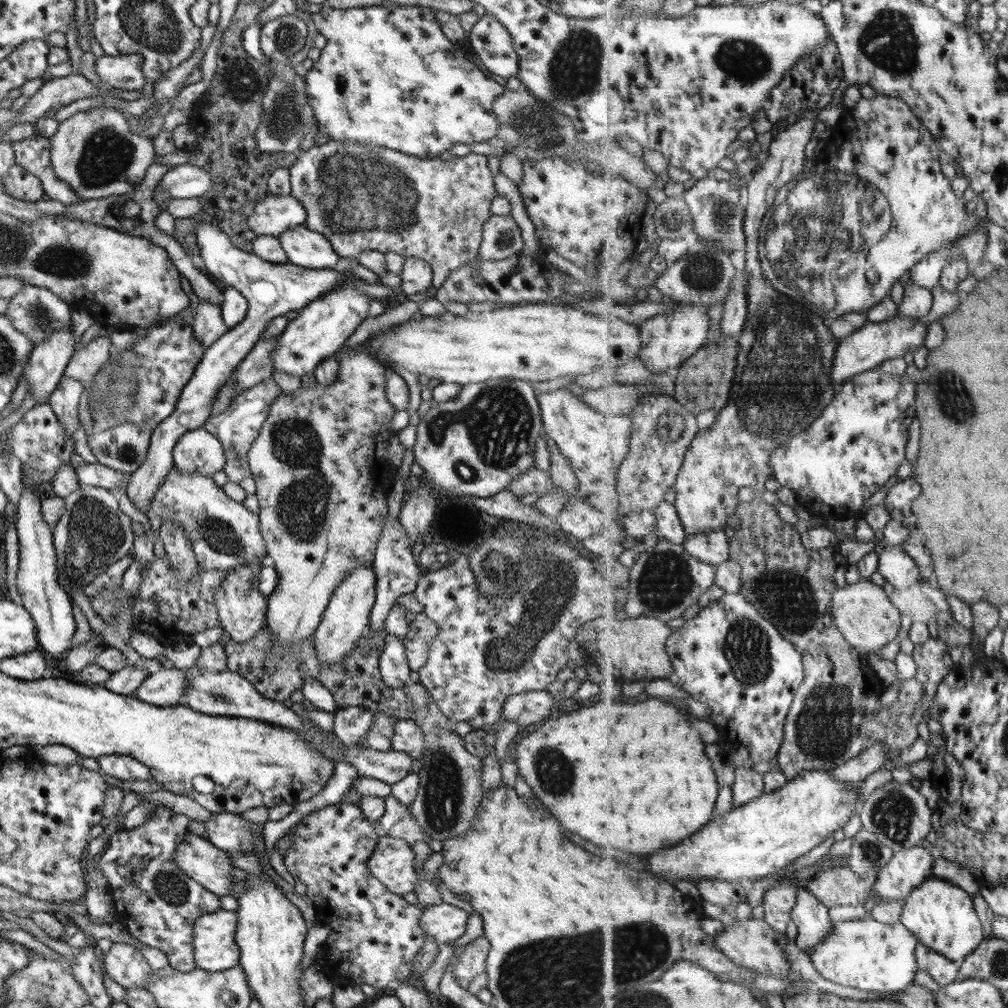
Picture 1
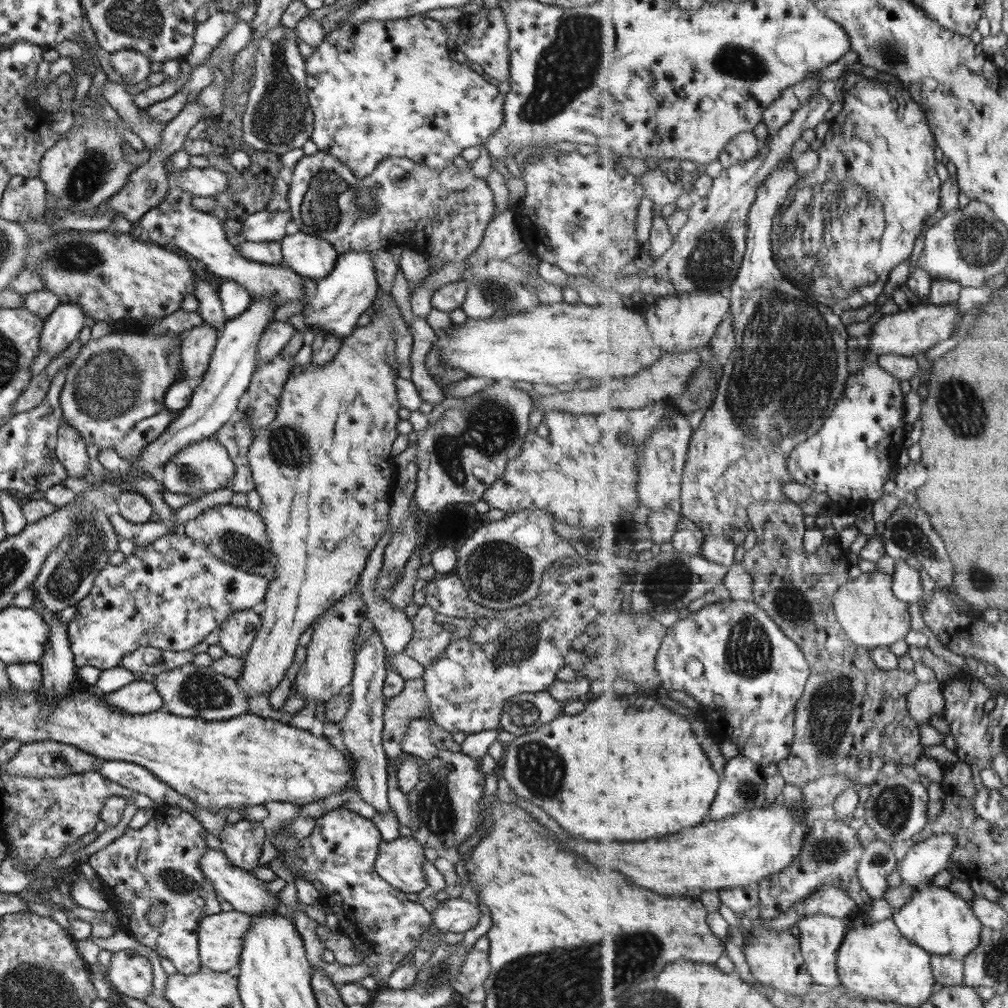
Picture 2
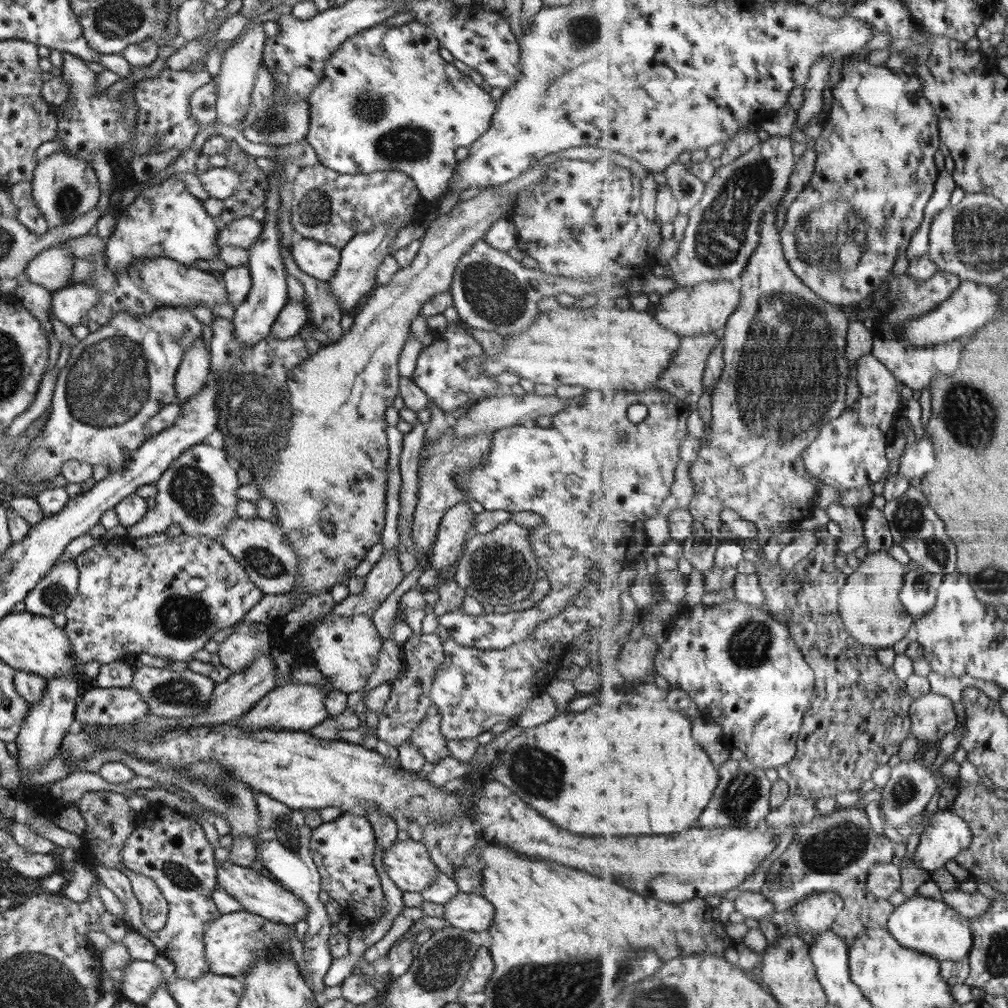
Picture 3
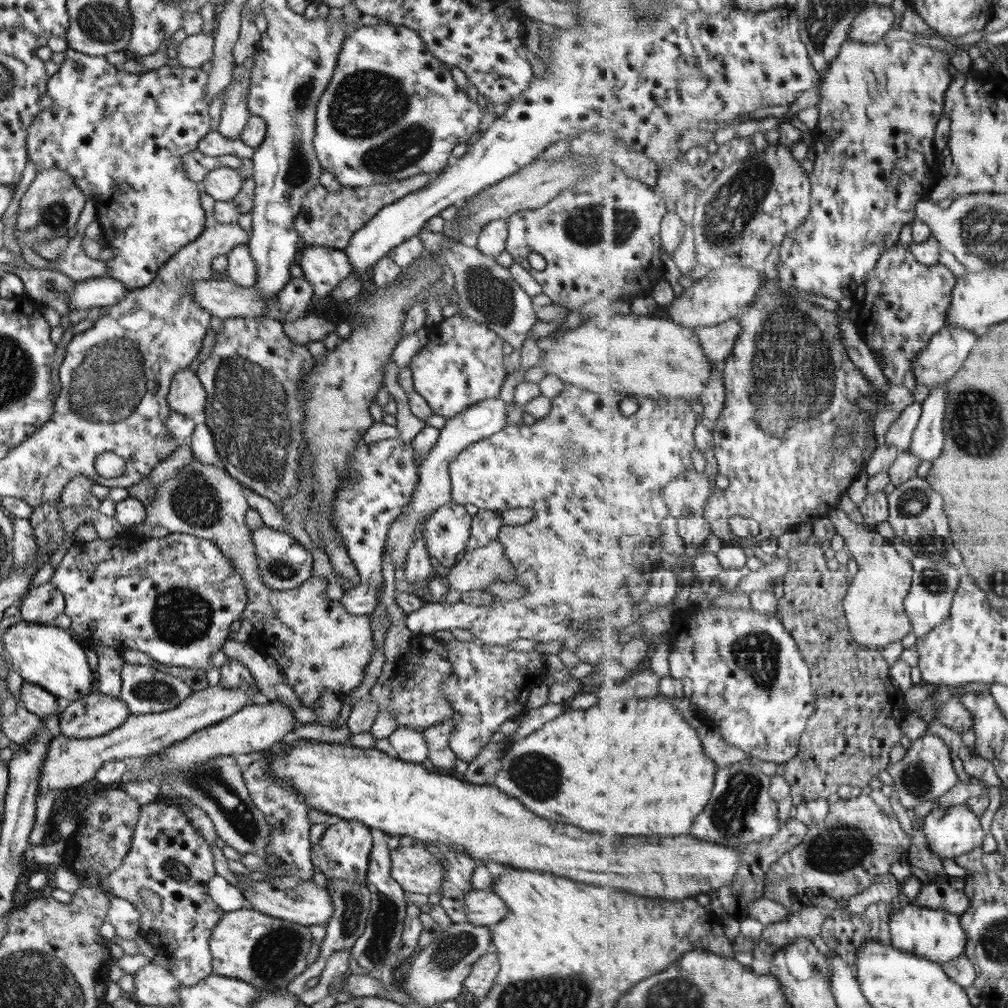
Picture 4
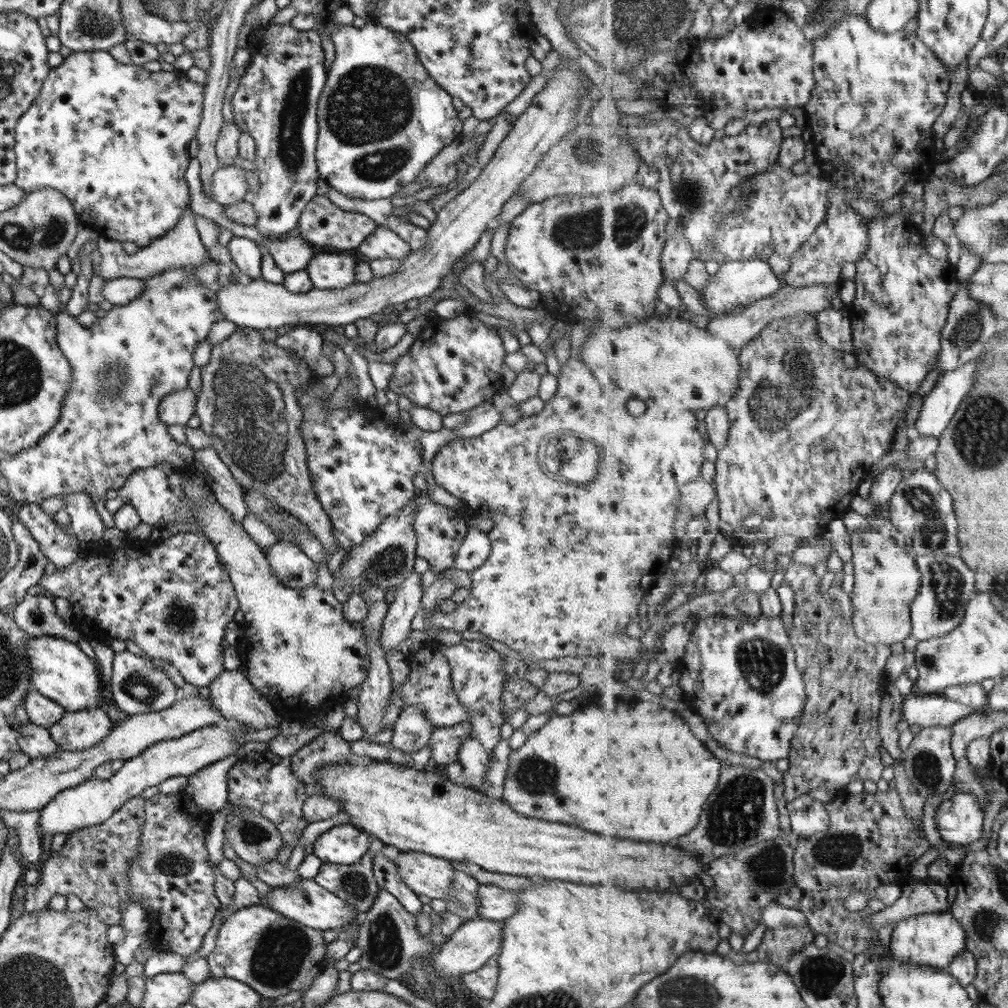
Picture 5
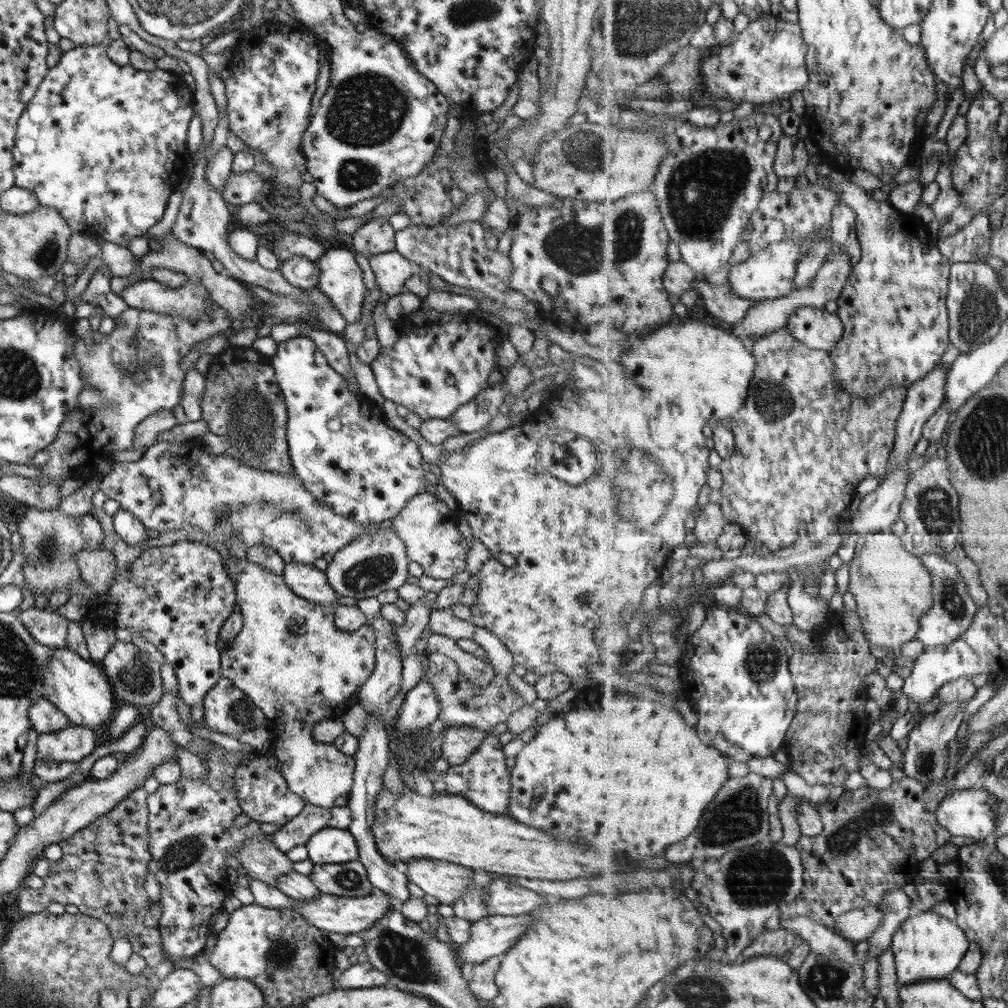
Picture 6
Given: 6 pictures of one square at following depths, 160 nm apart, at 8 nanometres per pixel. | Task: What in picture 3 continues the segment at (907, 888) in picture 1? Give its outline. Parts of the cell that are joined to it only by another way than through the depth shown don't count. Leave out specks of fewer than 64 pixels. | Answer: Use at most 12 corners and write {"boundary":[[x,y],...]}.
{"boundary":[[937,810],[914,860],[937,871],[958,860],[973,839],[970,824]]}

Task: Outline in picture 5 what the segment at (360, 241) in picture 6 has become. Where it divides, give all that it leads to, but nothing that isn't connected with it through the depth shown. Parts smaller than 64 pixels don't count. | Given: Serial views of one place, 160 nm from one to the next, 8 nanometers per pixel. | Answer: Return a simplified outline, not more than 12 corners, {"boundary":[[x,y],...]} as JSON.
{"boundary":[[383,224],[359,244],[368,260],[383,257],[401,260],[409,245]]}

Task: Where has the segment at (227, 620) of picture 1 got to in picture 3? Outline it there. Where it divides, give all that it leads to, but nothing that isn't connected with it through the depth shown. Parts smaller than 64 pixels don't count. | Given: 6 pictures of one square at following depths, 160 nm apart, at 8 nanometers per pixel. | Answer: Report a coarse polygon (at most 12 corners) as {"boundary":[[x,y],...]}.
{"boundary":[[237,623],[219,643],[220,665],[241,672],[269,650],[263,624]]}

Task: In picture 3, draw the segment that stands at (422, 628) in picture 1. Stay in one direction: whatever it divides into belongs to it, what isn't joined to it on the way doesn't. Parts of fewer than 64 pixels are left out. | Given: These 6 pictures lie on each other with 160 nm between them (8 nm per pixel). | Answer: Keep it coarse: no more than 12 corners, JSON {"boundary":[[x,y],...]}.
{"boundary":[[436,632],[403,645],[406,671],[390,681],[375,735],[407,741],[432,712],[430,683],[443,662]]}

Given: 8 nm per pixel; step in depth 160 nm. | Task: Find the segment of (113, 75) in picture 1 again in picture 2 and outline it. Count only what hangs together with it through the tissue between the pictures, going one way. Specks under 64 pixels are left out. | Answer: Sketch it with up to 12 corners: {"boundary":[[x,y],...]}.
{"boundary":[[142,52],[110,53],[109,64],[124,83],[137,84],[149,74]]}

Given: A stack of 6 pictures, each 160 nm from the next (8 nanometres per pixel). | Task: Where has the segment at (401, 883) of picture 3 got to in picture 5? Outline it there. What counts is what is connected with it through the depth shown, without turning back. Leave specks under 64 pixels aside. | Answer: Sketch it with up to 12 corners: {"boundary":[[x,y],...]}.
{"boundary":[[399,851],[399,878],[416,895],[446,898],[456,871],[448,860]]}

